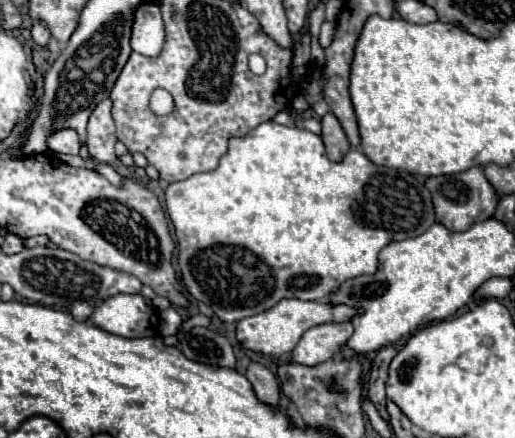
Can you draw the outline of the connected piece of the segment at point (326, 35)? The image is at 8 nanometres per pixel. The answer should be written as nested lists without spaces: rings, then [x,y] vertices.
[[[325,20],[323,26],[321,26],[321,36],[319,36],[319,42],[321,42],[323,48],[327,48],[327,46],[331,44],[333,32],[335,32],[335,22],[327,22],[327,20]]]

